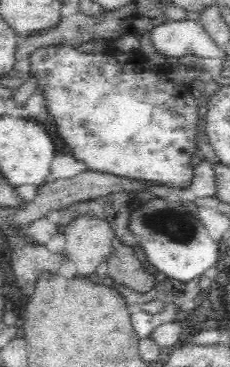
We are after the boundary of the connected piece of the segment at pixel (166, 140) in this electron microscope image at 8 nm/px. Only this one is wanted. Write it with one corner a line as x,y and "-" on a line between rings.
50,45
37,48
30,56
29,75
36,77
36,88
44,93
46,105
50,118
56,124
56,131
62,138
64,144
70,148
70,154
76,160
84,162
90,171
105,172
108,174
132,179
149,181
151,184
160,186
170,186
170,188
187,188
192,184
195,178
195,166
190,163
190,158
194,156
197,150
196,141
198,137
198,105
193,95
190,94
190,88
186,83
180,83
180,88
168,80
166,74
162,72
152,72
152,70
138,70
136,66
120,64
116,56
105,53
85,52
81,47
72,45

